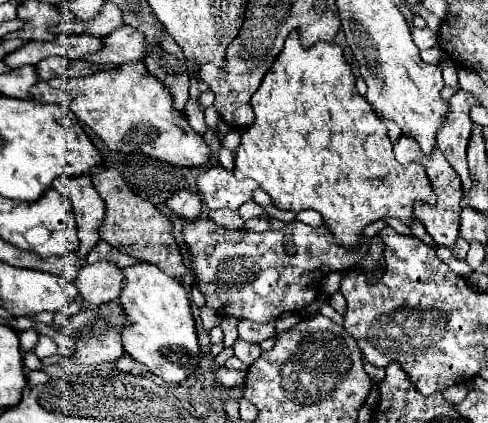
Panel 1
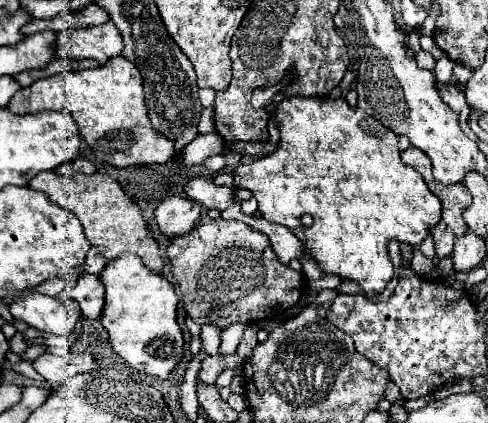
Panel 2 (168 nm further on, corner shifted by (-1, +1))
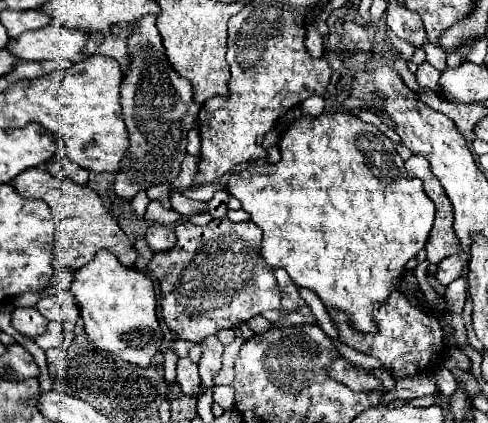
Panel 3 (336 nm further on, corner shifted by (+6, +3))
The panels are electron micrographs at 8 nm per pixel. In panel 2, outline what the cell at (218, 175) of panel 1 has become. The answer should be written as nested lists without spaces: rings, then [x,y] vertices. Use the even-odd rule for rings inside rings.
[[[198,176],[198,178],[192,178],[186,186],[184,186],[184,194],[198,202],[202,208],[216,208],[216,210],[226,210],[230,204],[232,204],[232,188],[226,188],[226,186],[216,186],[212,182],[212,178],[204,178],[204,176]]]

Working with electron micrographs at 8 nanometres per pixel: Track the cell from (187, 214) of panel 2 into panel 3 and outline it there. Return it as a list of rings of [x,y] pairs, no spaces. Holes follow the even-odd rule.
[[[149,224],[145,238],[153,248],[153,252],[169,250],[175,246],[175,240],[177,240],[173,234],[173,226],[165,226],[165,224]]]

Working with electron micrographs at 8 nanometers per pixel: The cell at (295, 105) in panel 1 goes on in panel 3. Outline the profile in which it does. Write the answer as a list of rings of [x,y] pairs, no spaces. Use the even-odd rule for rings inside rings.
[[[335,112],[335,114],[319,114],[319,116],[311,116],[311,114],[303,114],[301,118],[293,120],[287,130],[281,134],[279,138],[279,152],[281,152],[281,160],[277,164],[267,164],[267,162],[255,162],[251,166],[247,166],[245,170],[239,172],[229,172],[227,178],[227,190],[231,196],[239,198],[243,204],[243,210],[249,212],[251,222],[255,222],[261,230],[263,230],[263,258],[265,262],[275,268],[281,266],[289,272],[293,284],[301,286],[301,288],[309,288],[313,290],[325,304],[325,308],[341,308],[345,312],[351,312],[351,326],[355,330],[361,332],[375,332],[375,320],[373,320],[373,306],[375,302],[385,302],[387,296],[391,294],[391,290],[397,286],[399,276],[405,272],[405,264],[409,258],[417,256],[417,252],[425,246],[431,226],[433,226],[433,218],[435,218],[435,206],[429,200],[429,196],[423,192],[423,186],[417,178],[409,178],[405,174],[403,168],[403,158],[397,154],[393,142],[373,124],[363,122],[361,118],[353,116],[351,112]]]

